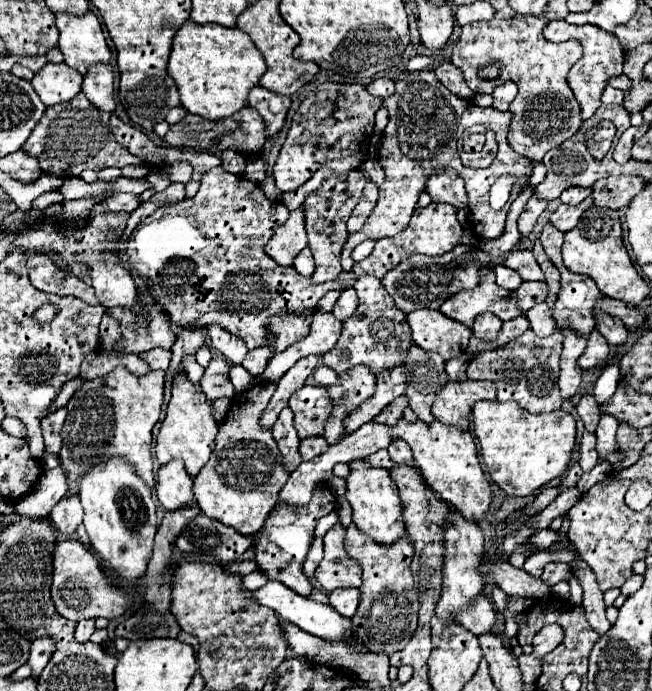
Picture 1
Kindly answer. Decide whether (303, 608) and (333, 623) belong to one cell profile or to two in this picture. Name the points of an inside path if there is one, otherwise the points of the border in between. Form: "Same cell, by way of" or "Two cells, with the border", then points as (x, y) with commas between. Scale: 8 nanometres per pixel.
Same cell, by way of (319, 616)

